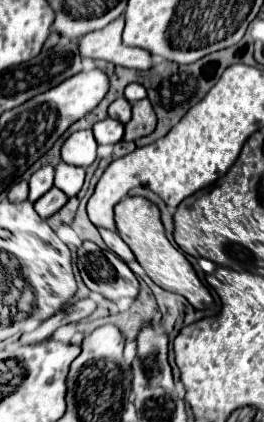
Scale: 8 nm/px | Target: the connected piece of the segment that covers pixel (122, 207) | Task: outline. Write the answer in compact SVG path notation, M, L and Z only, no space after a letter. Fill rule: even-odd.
M141 196L123 198L115 206L115 224L117 224L117 232L123 238L123 242L133 250L137 262L143 266L147 276L157 286L161 286L163 290L169 290L169 292L185 296L189 300L189 304L193 308L197 308L197 310L205 310L205 308L209 308L213 304L211 292L203 286L203 282L195 274L193 266L185 258L185 254L181 250L173 248L173 244L167 240L165 228L161 224L159 208L153 202L149 202L147 198L141 198Z

